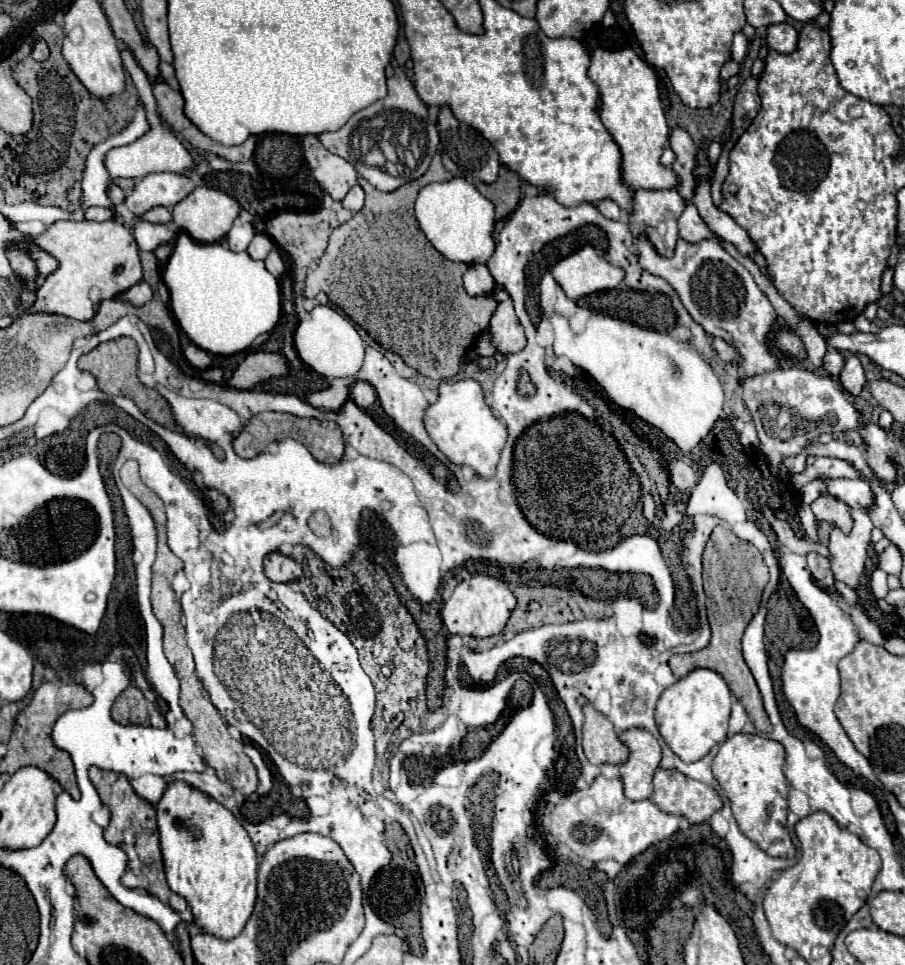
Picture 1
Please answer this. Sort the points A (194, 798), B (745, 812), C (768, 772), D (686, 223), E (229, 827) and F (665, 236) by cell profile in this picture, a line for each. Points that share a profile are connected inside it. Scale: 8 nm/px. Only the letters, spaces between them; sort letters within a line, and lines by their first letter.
A E
B C
D
F

